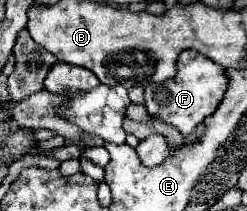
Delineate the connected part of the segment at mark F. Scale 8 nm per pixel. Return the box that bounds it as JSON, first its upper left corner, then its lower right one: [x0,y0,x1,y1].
[145,50,229,136]

